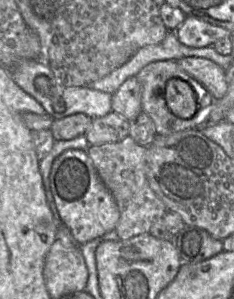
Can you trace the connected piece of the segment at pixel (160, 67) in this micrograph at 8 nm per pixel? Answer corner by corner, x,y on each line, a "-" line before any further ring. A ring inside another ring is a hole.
175,60
151,62
142,68
136,75
136,78
141,85
142,111
146,112
150,116
155,124
156,133
159,135
169,135
175,132
197,127
197,125
199,125
207,117
215,101
212,94
205,88
205,91
203,91
204,97
202,102
201,104
198,104
198,110
192,118
181,119
175,116
169,109
165,100
166,82
173,77
180,78
186,82
190,81
190,74
184,71

